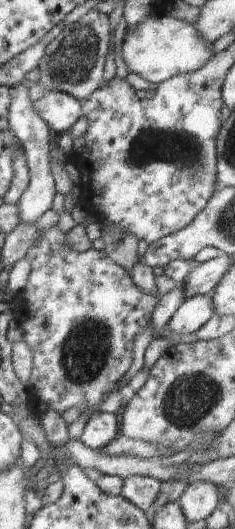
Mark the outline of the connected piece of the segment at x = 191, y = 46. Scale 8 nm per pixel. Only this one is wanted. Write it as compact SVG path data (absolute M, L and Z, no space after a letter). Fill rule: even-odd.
M148 16L136 27L127 30L121 46L121 54L128 72L139 74L147 82L158 85L175 76L201 68L213 52L213 44L206 43L194 24L165 16Z

